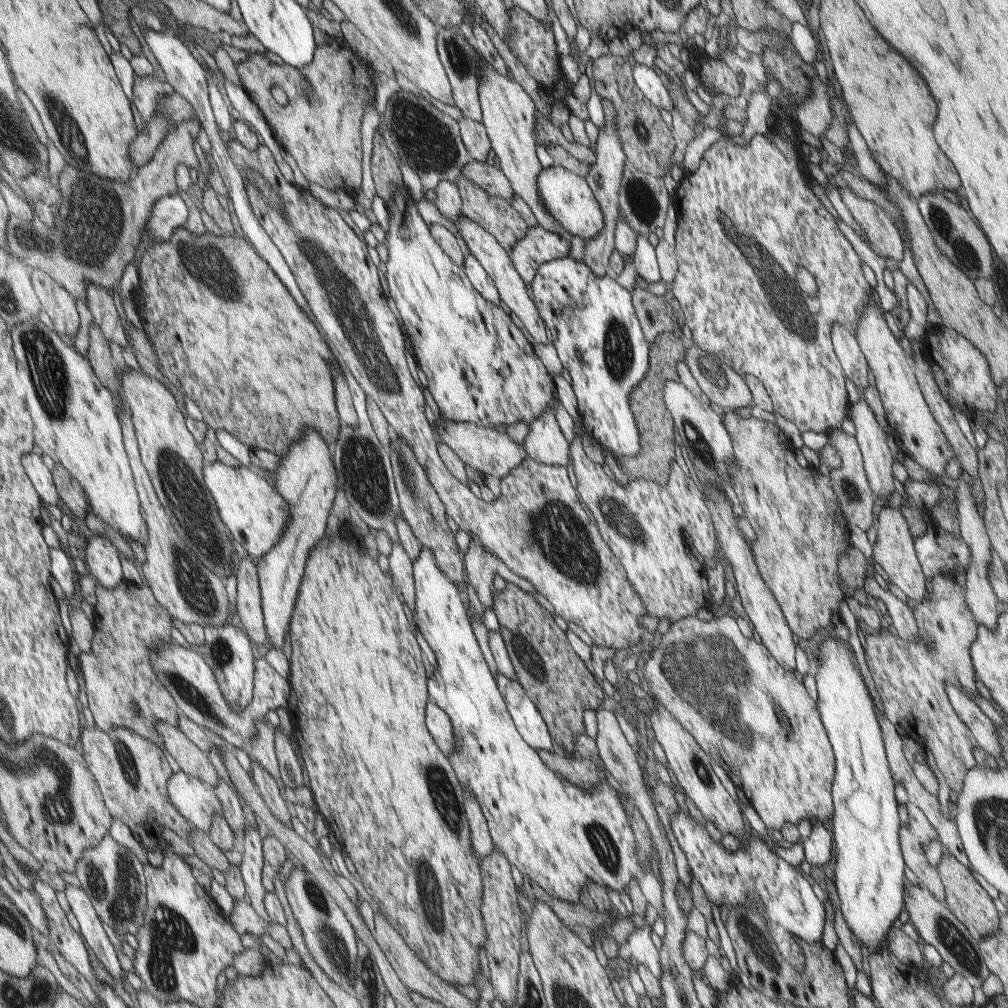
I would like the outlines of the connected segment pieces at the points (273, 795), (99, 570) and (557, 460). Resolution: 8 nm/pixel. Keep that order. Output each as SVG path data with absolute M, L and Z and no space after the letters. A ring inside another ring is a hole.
M251 757L252 777L258 784L262 797L267 802L267 806L271 808L271 812L287 826L292 826L293 817L289 812L289 806L287 806L286 798L283 798L281 790L279 790L279 784L277 784L276 778L263 768L263 764L259 764L259 760L254 760Z
M87 535L87 538L87 573L97 582L105 584L105 588L117 588L125 580L119 551L105 535Z
M551 398L547 412L537 416L528 426L522 447L529 460L545 466L565 467L569 462L569 446L561 435L553 417L553 404L557 398Z

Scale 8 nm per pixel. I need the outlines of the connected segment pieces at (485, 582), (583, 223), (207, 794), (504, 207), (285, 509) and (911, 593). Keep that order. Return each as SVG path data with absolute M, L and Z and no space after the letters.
M471 534L467 549L462 556L467 582L475 589L477 600L483 608L490 608L493 603L493 578L495 574L505 582L515 584L523 592L535 592L532 584L527 580L517 577L495 555L483 549L482 543Z
M553 165L551 168L543 169L537 178L537 185L539 198L545 210L567 232L568 237L578 236L581 240L589 240L602 231L605 226L603 209L584 177L575 176L575 173Z
M182 770L170 780L169 796L179 814L203 832L209 832L215 816L223 814L223 804L211 786Z
M458 176L455 182L461 198L460 216L465 216L479 224L498 240L501 248L509 253L532 226L527 226L509 201L483 192L472 180Z
M219 460L204 465L204 477L225 526L248 554L258 560L269 550L273 550L283 538L287 522L291 518L291 506L277 492L275 483L268 485L268 480L255 474L253 467L227 466Z
M880 502L876 512L876 540L872 546L872 561L878 564L889 578L908 598L908 602L921 602L925 596L924 576L914 551L914 540L911 538L907 523L899 512L899 508L891 508Z

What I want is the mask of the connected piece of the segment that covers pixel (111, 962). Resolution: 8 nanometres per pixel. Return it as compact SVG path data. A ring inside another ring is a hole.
M66 884L61 895L65 907L75 916L81 936L92 952L99 957L109 974L123 986L125 970L119 960L118 951L111 945L107 930L84 888Z

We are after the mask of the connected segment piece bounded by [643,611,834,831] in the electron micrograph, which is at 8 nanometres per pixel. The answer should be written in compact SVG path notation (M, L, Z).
M721 611L712 620L700 620L699 616L690 616L687 619L679 620L678 623L674 623L669 631L666 632L665 637L662 638L661 646L653 654L649 655L646 660L645 666L643 666L643 678L648 684L653 700L657 700L673 718L679 716L679 722L687 728L687 732L692 732L695 735L695 740L699 740L697 745L703 752L707 752L708 756L711 756L711 759L725 772L733 785L741 789L750 806L753 807L753 810L767 828L780 831L783 828L783 824L797 826L802 819L808 822L810 820L817 820L822 823L827 822L831 820L831 814L834 811L834 801L831 800L833 753L825 734L825 729L819 718L817 718L818 710L815 710L815 702L807 696L803 684L791 672L787 672L771 656L770 652L767 652L762 640L755 640L755 636L747 636L747 632L743 632L743 628L739 628L739 620L736 620L737 618L739 617L735 614L726 614Z

